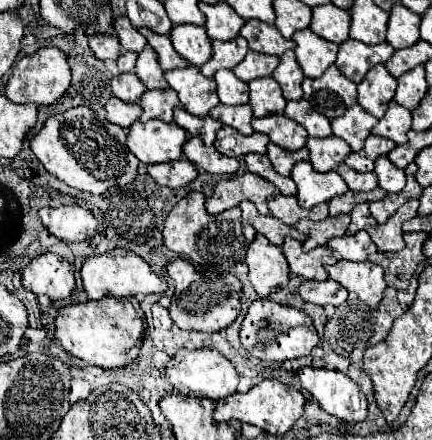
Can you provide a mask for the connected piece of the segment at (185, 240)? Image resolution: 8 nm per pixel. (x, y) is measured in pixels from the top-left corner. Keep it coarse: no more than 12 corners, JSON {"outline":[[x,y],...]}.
{"outline":[[205,195],[171,209],[163,239],[197,265],[231,269],[255,229],[239,207],[205,211]]}

